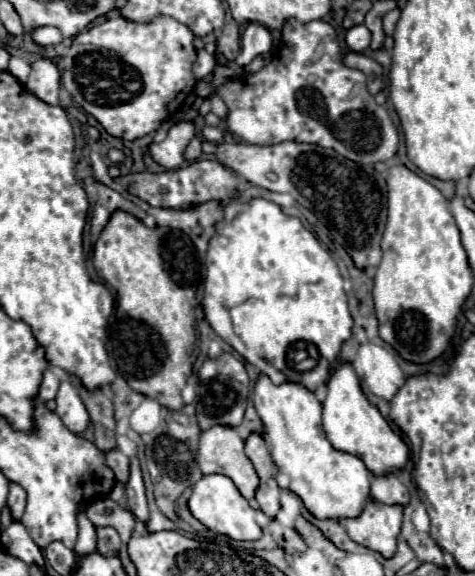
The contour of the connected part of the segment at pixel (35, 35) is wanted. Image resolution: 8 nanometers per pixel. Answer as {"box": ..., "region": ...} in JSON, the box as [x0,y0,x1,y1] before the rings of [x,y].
{"box":[29,27,63,45],"region":[[[37,27],[29,33],[29,37],[37,43],[37,45],[55,45],[63,41],[63,35],[59,29],[55,27]]]}

